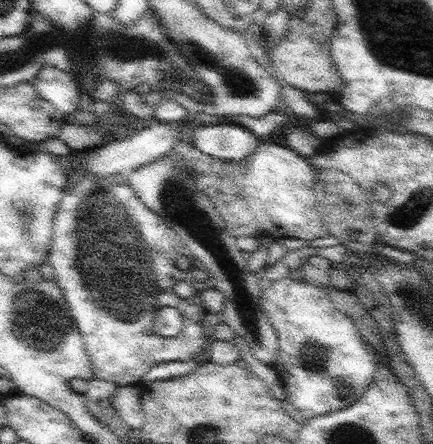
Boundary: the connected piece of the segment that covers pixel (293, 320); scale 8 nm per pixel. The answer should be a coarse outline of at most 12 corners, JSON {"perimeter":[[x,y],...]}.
{"perimeter":[[262,292],[271,366],[304,420],[349,408],[376,352],[328,293]]}

